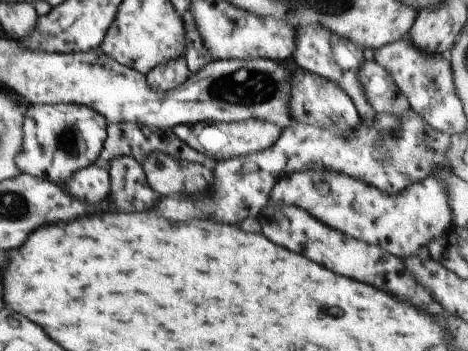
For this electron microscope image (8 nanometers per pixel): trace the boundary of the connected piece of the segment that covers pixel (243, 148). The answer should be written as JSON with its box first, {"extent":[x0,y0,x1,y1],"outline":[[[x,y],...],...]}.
{"extent":[172,118,281,162],"outline":[[[251,118],[244,122],[230,124],[223,122],[180,124],[172,128],[172,132],[182,142],[186,142],[192,150],[196,150],[196,152],[204,154],[207,159],[217,162],[266,150],[278,140],[281,130],[276,128],[276,124]]]}

